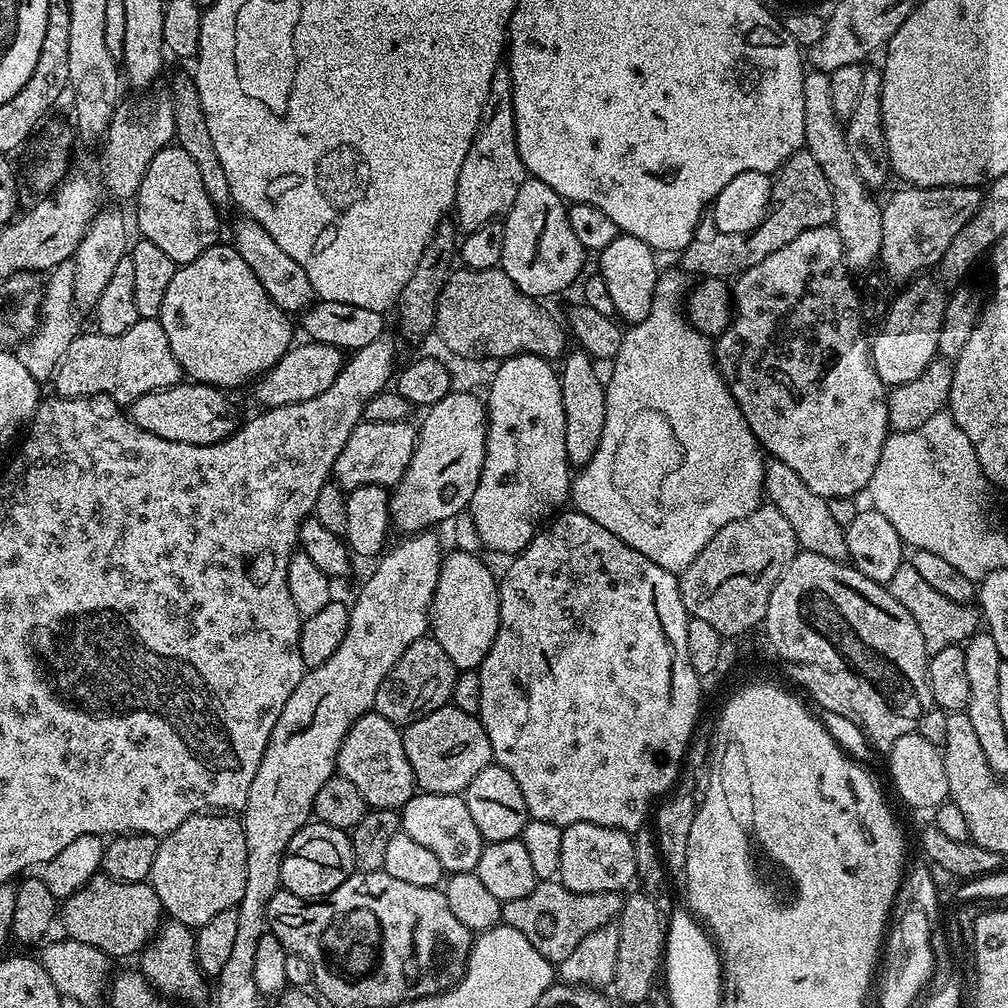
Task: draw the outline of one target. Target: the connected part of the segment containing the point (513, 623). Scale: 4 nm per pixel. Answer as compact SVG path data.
M575 510L561 511L551 523L541 527L527 548L515 553L511 560L512 565L505 570L504 576L502 572L498 580L498 634L494 634L494 646L490 646L478 669L482 678L482 706L478 715L480 725L490 738L493 761L510 770L514 782L518 782L531 819L561 826L594 822L598 826L621 828L624 832L635 834L645 827L647 820L644 819L647 816L649 819L652 799L662 795L675 782L680 763L684 760L684 751L688 748L688 739L692 736L692 727L696 724L696 715L700 712L702 680L696 675L694 666L690 666L690 654L686 654L686 626L690 617L680 597L677 573L662 570L662 566L650 562L646 554L634 550L634 546L626 546L622 538L598 526L594 518L586 518L586 514Z

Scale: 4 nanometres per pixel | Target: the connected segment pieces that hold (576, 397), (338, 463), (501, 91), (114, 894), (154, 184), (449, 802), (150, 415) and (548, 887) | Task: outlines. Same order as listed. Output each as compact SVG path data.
M583 350L569 351L559 365L562 407L565 411L566 454L569 465L583 466L594 458L598 442L602 442L602 426L606 426L606 384L595 372L594 361Z
M364 420L356 424L350 438L346 438L342 454L338 454L334 462L331 479L344 490L367 484L377 484L384 488L395 486L402 478L402 474L406 474L406 466L410 464L410 458L414 454L417 431L417 425L408 420L402 422Z
M497 66L494 78L490 78L490 94L482 106L480 129L474 134L474 142L470 142L470 150L466 150L466 158L462 162L462 170L458 174L454 220L461 233L467 234L478 230L478 226L501 219L514 206L514 198L518 194L518 186L526 178L524 163L518 154L516 127L514 126L514 98L512 97L512 79L507 66Z
M103 874L90 878L90 882L86 882L78 894L63 901L60 908L60 926L63 926L67 939L94 946L109 958L135 957L143 952L160 931L161 923L160 899L151 883L131 884Z
M169 146L154 154L134 197L135 204L139 235L154 242L177 266L194 262L198 254L210 250L221 239L221 213L202 186L194 158L179 146Z
M420 792L406 802L400 812L402 831L410 834L414 842L426 846L442 862L445 873L475 872L478 858L484 852L486 841L478 834L478 826L474 826L474 818L470 818L470 810L466 806L463 795L443 796L433 792Z
M181 382L142 394L127 405L126 411L135 424L142 426L142 430L158 434L158 438L187 444L217 444L235 434L238 427L236 404L228 396L231 395L227 391L213 388L210 384Z
M541 880L534 890L530 890L530 894L526 894L526 898L503 901L501 921L507 927L518 930L518 934L523 934L526 942L530 942L530 946L534 946L542 958L559 966L566 958L570 958L570 954L574 954L578 942L582 942L586 934L613 923L619 917L621 903L622 896L618 892L578 894L556 880Z

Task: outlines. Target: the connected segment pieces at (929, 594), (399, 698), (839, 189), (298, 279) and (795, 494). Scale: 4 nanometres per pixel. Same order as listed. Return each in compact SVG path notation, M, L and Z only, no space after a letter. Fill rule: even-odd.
M911 562L900 564L886 587L890 594L894 594L894 598L898 598L898 602L902 602L910 618L918 622L918 630L922 630L922 642L926 642L929 654L946 650L946 646L963 645L981 627L982 613L979 607L959 604L946 598L946 594L938 593L918 574Z
M425 638L414 642L405 650L402 658L398 658L394 670L386 674L382 686L378 686L374 711L386 717L391 724L413 724L418 718L443 708L451 701L457 671L446 650L442 650L436 640Z
M805 71L802 99L806 106L804 148L814 154L818 166L822 166L822 174L826 174L830 182L836 211L834 227L838 230L838 238L842 238L844 262L852 270L871 269L879 261L882 250L882 208L879 203L876 205L876 200L872 197L875 195L868 185L862 178L858 178L858 170L854 170L854 158L850 158L844 137L844 124L834 110L834 102L830 102L830 78L827 72Z
M241 215L239 219L232 224L232 237L230 237L232 247L238 250L238 254L242 254L246 266L254 270L254 278L262 282L262 290L270 294L272 301L283 312L303 313L304 309L309 308L314 302L312 283L310 278L306 278L306 270L302 270L302 266L298 266L298 262L294 262L294 258L290 258L290 254L286 254L286 250L282 250L282 246L278 246L274 238L270 238L269 232L257 220L246 215Z
M769 459L764 470L764 491L771 504L782 510L782 515L789 520L796 543L803 551L822 554L822 558L831 560L848 560L846 534L830 514L828 500L808 489L790 466L777 459Z

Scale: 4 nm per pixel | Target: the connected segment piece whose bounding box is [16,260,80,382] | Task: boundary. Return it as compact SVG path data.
M72 260L60 262L52 268L47 275L44 284L44 303L42 305L42 323L37 327L34 335L30 336L20 345L17 345L16 353L22 366L30 371L36 380L48 381L55 375L56 368L60 365L66 350L76 335L79 335L80 328L76 320L76 307L73 302L74 290L74 264Z

